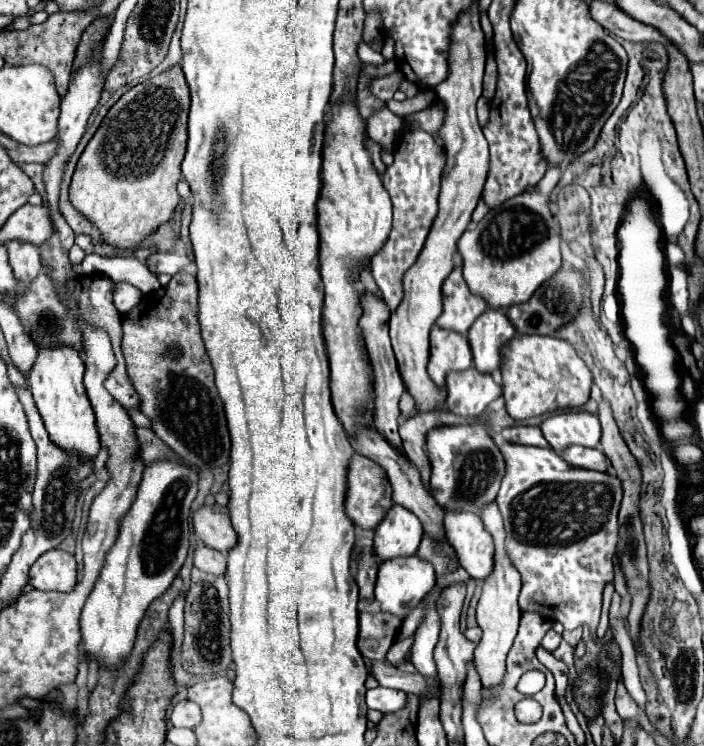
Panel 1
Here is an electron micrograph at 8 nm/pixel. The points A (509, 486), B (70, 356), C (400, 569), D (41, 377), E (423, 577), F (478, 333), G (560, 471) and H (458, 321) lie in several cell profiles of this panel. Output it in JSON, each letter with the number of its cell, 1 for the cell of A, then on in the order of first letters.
{"A":1,"B":2,"C":3,"D":2,"E":3,"F":4,"G":1,"H":5}

